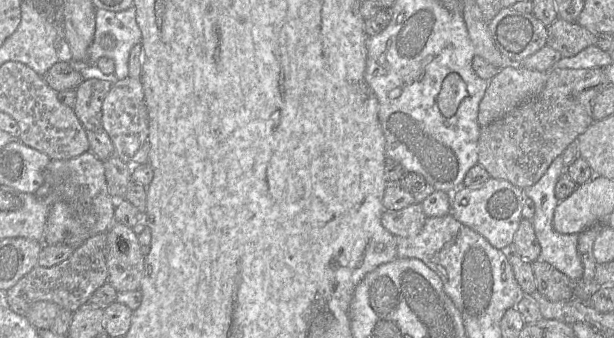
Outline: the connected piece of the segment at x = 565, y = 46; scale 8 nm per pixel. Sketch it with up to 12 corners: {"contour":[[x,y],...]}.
{"contour":[[555,20],[546,46],[569,58],[596,44],[596,34]]}

